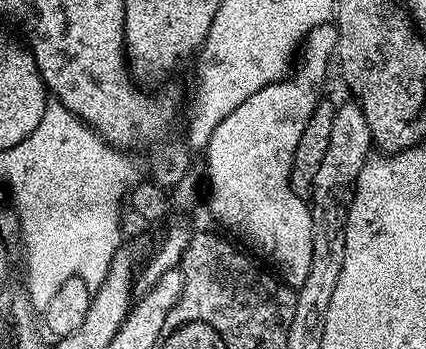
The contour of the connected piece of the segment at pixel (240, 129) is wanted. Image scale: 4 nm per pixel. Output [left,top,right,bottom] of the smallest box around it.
[206,22,336,289]

